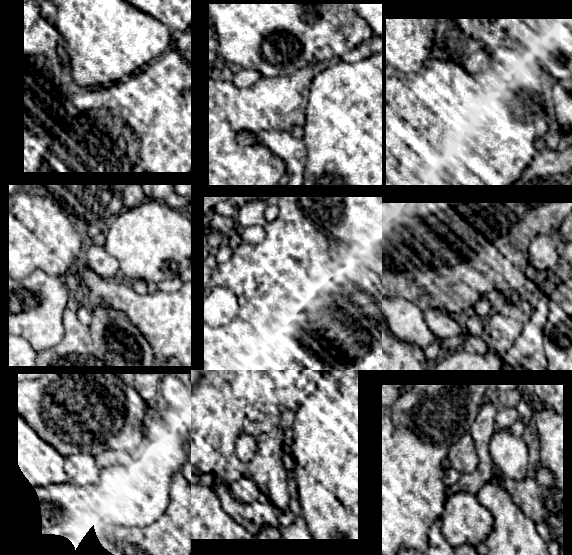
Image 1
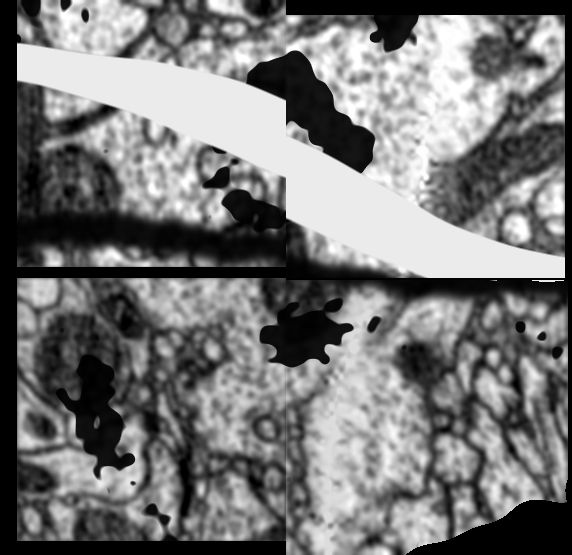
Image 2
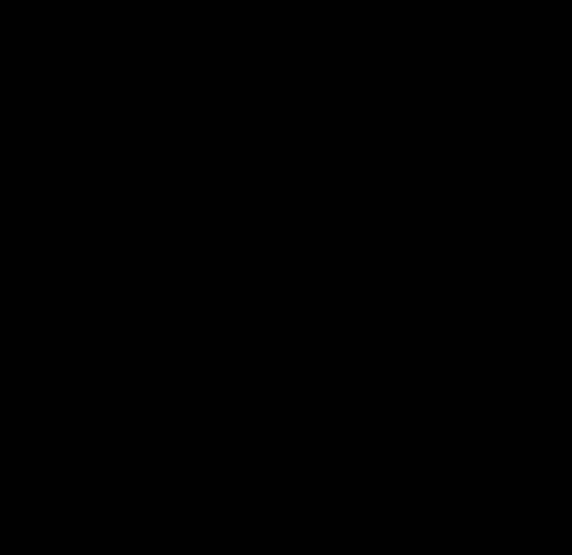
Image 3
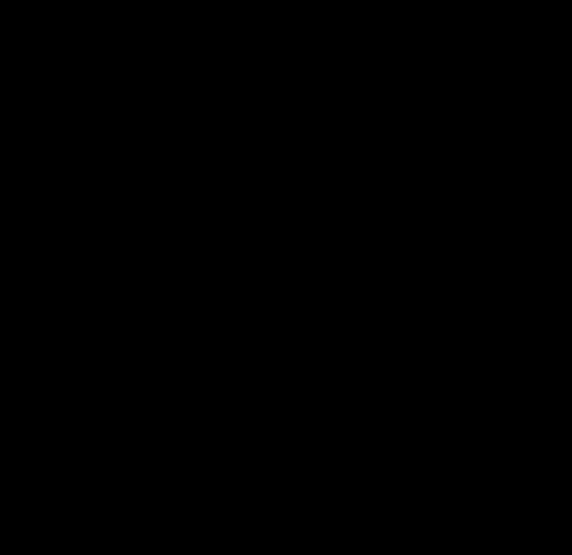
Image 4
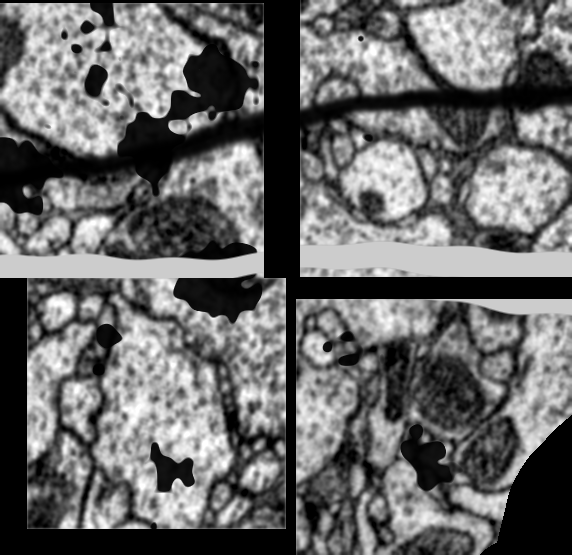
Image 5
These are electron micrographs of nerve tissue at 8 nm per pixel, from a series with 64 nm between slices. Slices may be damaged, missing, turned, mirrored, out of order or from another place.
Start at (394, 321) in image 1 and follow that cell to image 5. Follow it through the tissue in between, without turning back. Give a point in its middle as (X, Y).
(87, 233)

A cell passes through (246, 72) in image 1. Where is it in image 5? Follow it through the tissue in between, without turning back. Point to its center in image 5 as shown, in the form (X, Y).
(324, 25)

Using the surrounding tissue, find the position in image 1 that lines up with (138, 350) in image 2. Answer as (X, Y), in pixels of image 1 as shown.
(147, 394)

